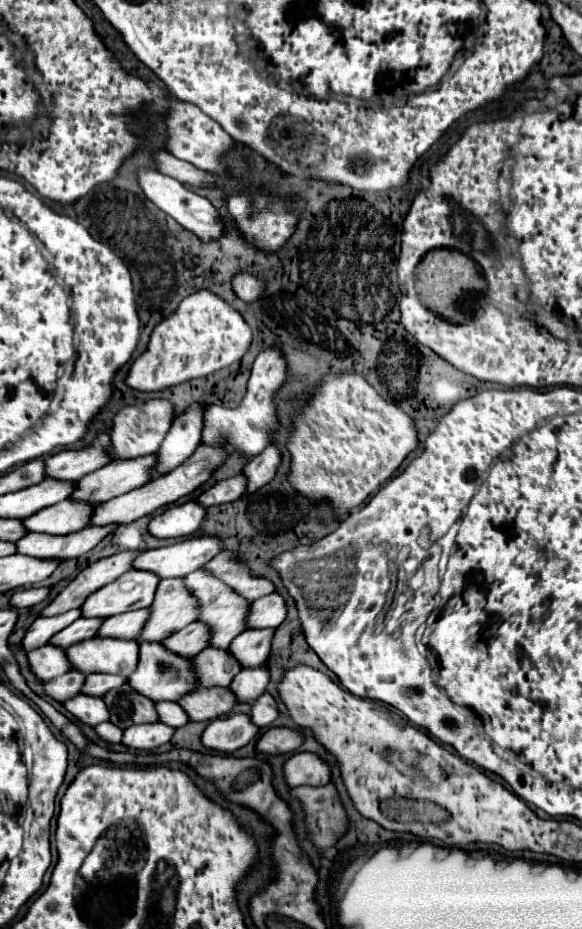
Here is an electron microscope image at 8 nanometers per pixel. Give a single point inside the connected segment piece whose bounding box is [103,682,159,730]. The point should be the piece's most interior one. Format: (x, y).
(127, 707)

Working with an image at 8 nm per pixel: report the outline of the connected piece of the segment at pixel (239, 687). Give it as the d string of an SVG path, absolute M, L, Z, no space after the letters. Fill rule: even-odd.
M263 664L257 668L243 668L229 686L237 690L239 702L255 702L259 694L265 692L269 680L271 680L269 666Z

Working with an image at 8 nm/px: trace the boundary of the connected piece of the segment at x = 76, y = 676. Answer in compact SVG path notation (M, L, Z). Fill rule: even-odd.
M71 670L71 672L67 672L67 674L59 676L59 678L53 678L53 682L49 680L49 682L45 684L45 692L47 692L51 698L55 698L57 702L65 702L65 700L69 700L69 698L73 698L75 694L81 692L85 678L87 678L87 676L85 676L83 672Z

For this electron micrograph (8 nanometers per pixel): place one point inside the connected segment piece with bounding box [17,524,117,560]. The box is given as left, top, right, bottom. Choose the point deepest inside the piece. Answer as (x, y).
(41, 545)

